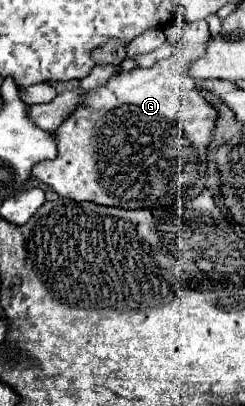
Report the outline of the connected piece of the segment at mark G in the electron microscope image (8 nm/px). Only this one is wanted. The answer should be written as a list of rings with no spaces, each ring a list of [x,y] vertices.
[[[178,20],[170,24],[164,34],[168,42],[180,44],[182,48],[178,48],[172,58],[160,60],[160,64],[152,68],[120,72],[120,76],[112,76],[104,88],[90,90],[86,102],[78,106],[56,130],[58,158],[38,164],[36,170],[32,170],[34,178],[54,188],[54,192],[58,192],[62,198],[72,198],[78,202],[88,200],[102,206],[130,210],[182,206],[206,188],[206,154],[216,128],[218,110],[204,98],[202,90],[196,86],[196,80],[188,74],[188,68],[194,60],[204,56],[210,40],[208,22]]]

